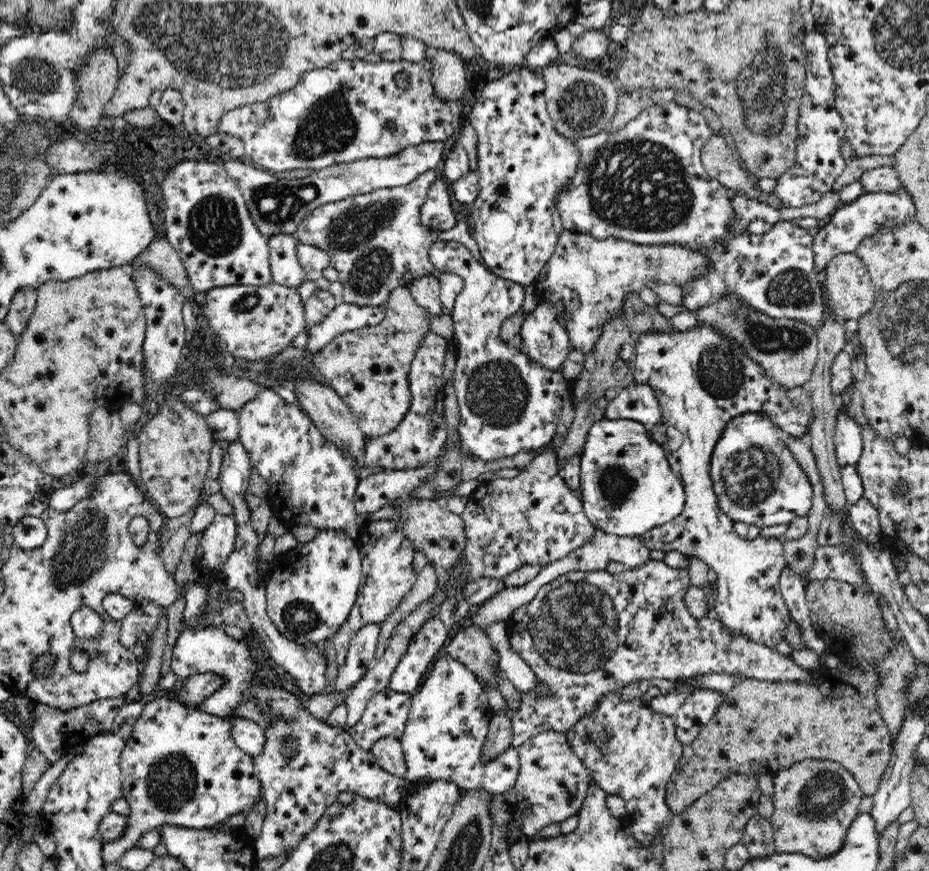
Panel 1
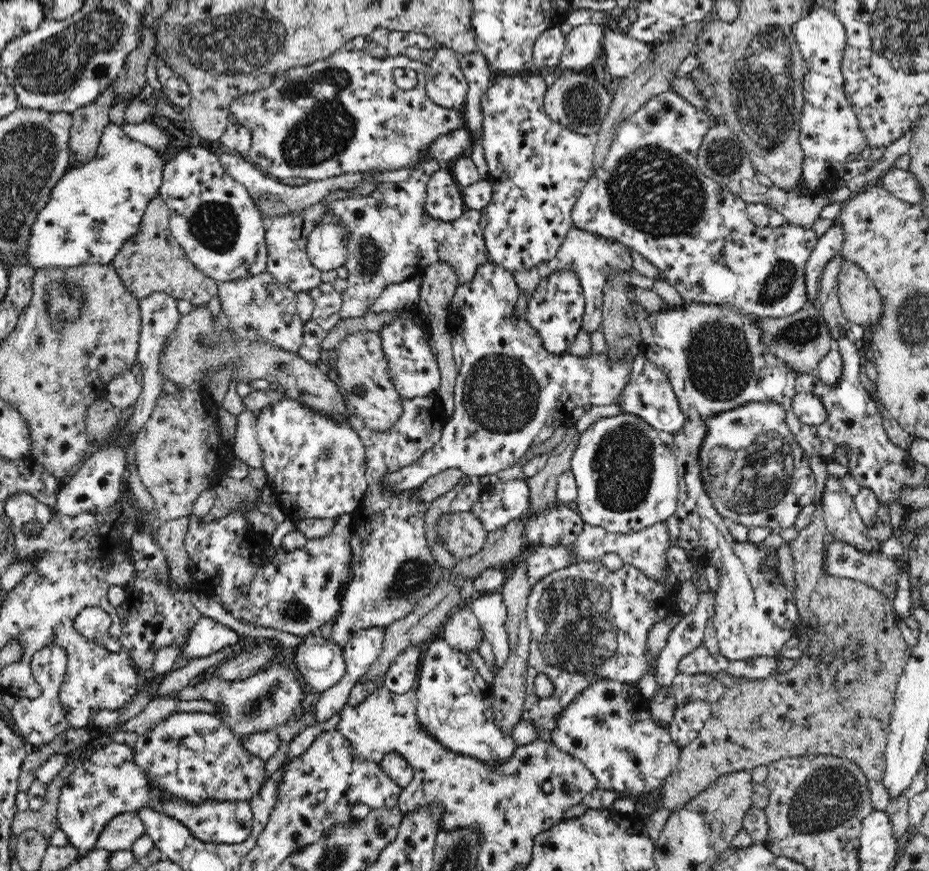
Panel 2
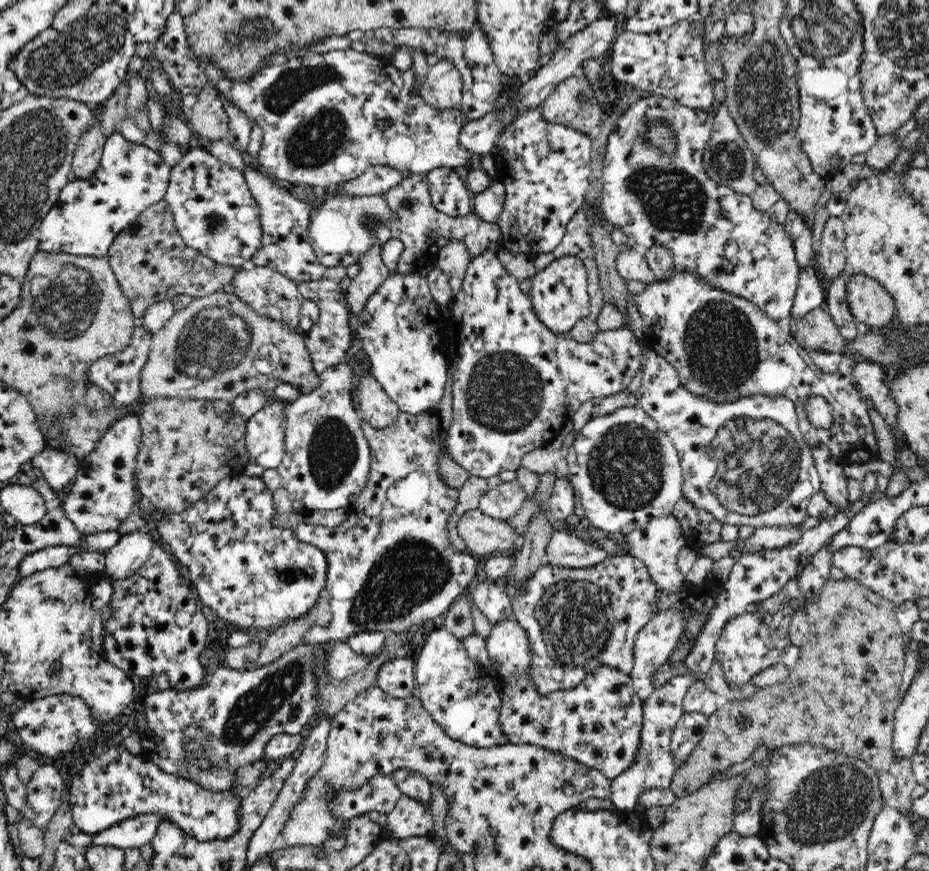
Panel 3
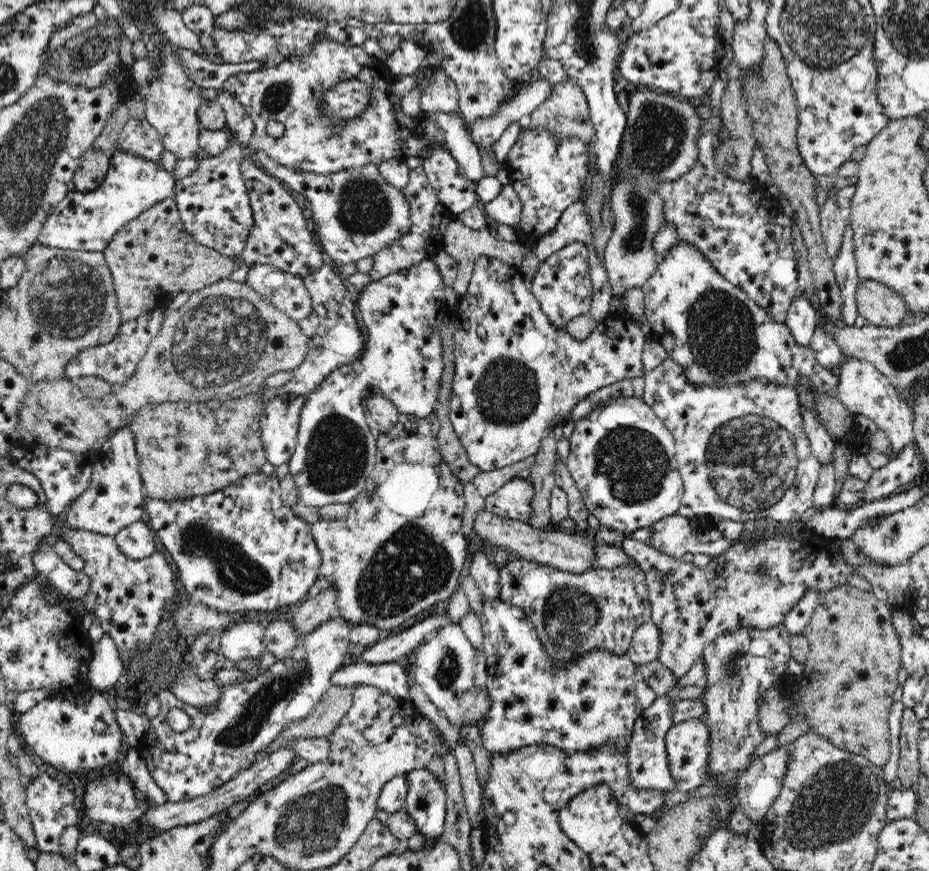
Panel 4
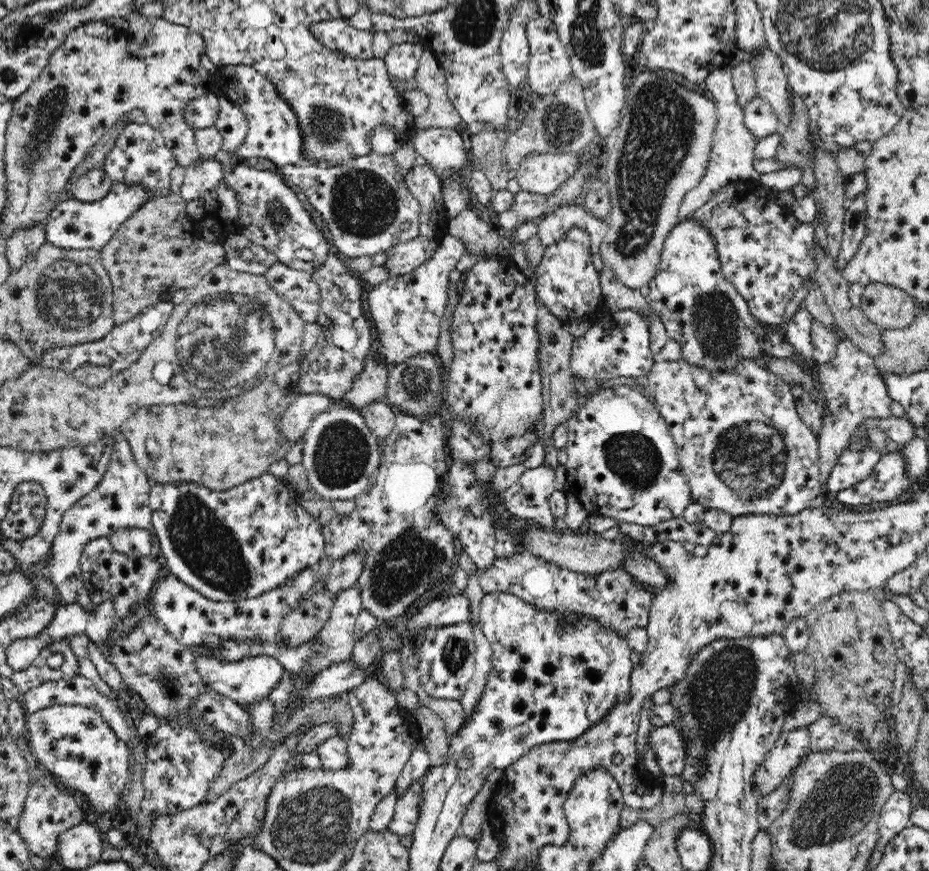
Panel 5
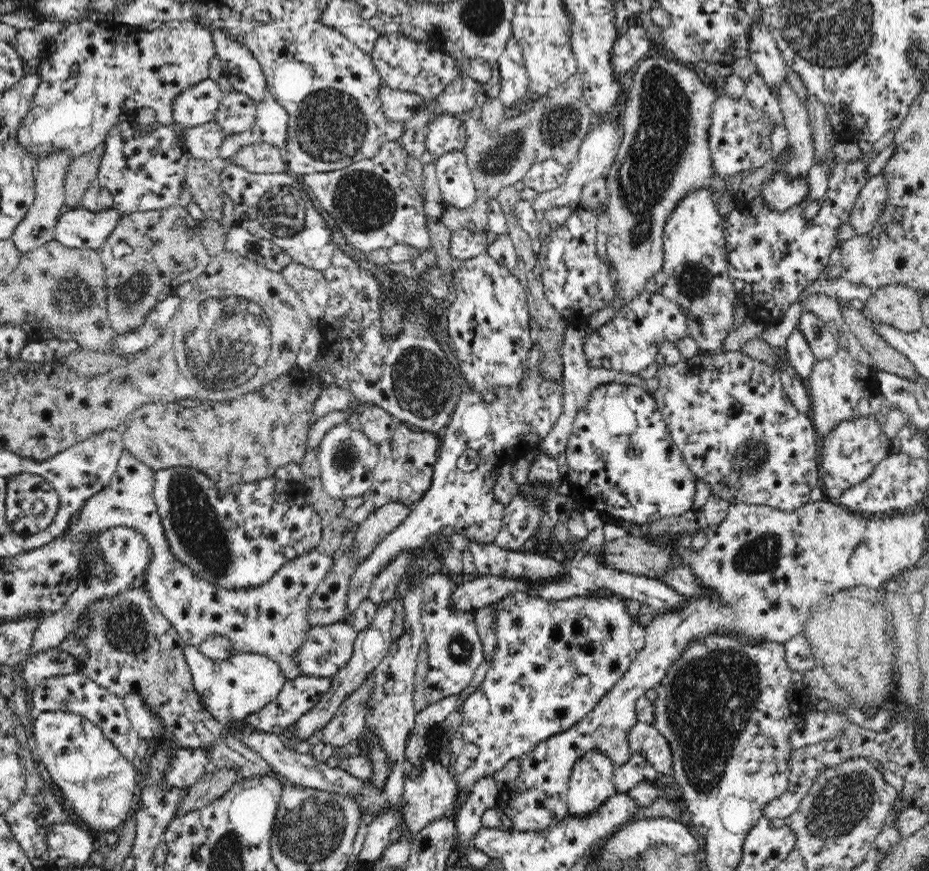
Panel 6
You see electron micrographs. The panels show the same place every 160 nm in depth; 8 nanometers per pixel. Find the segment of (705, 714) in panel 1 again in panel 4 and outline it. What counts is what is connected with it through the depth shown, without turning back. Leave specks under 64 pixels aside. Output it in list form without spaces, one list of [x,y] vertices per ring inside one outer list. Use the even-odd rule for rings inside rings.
[[[700,719],[673,723],[666,732],[668,766],[678,790],[690,792],[704,784],[709,743],[708,727]]]

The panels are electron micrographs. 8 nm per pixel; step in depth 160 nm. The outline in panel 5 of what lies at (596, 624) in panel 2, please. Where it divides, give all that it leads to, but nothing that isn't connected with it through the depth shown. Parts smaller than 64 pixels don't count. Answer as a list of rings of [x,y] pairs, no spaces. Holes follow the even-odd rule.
[[[519,549],[506,558],[496,557],[488,568],[478,569],[477,573],[484,593],[514,594],[540,609],[556,611],[562,620],[576,622],[581,617],[591,617],[600,622],[600,625],[612,627],[624,638],[632,628],[645,628],[649,624],[653,602],[650,590],[653,586],[649,585],[649,589],[636,587],[636,578],[624,569],[596,574],[578,573],[563,566],[556,566],[525,549]]]

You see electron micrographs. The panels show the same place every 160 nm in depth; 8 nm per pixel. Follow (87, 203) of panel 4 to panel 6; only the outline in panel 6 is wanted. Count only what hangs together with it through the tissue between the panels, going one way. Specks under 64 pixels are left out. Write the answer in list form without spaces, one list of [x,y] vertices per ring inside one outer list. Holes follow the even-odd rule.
[[[115,207],[100,212],[70,209],[58,219],[55,239],[64,246],[98,250],[121,217]]]

